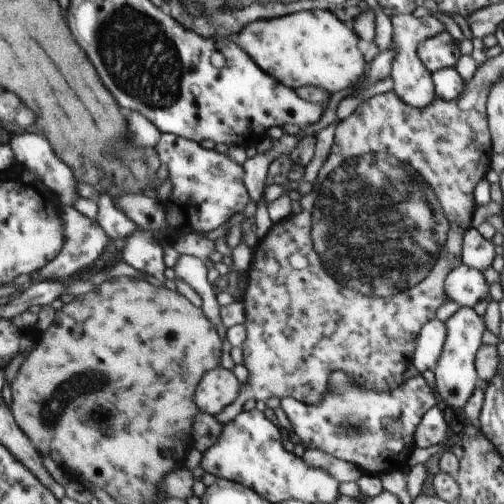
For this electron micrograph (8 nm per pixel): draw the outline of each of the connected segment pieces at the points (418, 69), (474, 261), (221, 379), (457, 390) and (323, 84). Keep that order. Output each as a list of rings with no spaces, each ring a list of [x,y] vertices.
[[[393,13],[388,17],[392,26],[391,48],[396,52],[394,59],[391,61],[389,71],[389,75],[393,79],[392,91],[411,108],[422,109],[426,107],[435,96],[430,72],[427,71],[427,68],[425,68],[415,55],[415,48],[422,40],[427,40],[427,38],[431,38],[445,30],[445,26],[442,26],[441,23],[439,23],[439,18],[433,15],[416,18],[412,13]]]
[[[473,227],[463,235],[461,258],[463,265],[477,270],[485,270],[493,260],[495,250],[491,241],[483,239]]]
[[[213,368],[199,380],[194,391],[194,404],[198,406],[199,413],[214,416],[238,399],[242,385],[231,371]]]
[[[461,307],[446,319],[445,339],[443,340],[440,356],[432,370],[435,375],[435,391],[439,392],[441,407],[458,410],[469,400],[475,386],[474,361],[477,359],[475,350],[481,346],[481,335],[485,329],[482,317],[478,316],[471,307]]]
[[[313,9],[291,13],[273,18],[273,20],[256,20],[243,26],[232,41],[241,47],[254,61],[256,65],[272,79],[279,81],[290,89],[297,87],[314,86],[326,90],[329,94],[339,92],[343,88],[351,86],[363,72],[363,58],[357,50],[357,38],[351,30],[345,28],[345,24],[326,10]]]

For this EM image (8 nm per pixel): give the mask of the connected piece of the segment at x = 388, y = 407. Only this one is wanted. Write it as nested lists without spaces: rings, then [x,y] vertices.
[[[331,372],[326,396],[319,404],[302,404],[291,397],[280,399],[281,410],[304,449],[319,450],[349,461],[367,476],[401,472],[415,456],[413,430],[423,414],[437,405],[433,390],[420,375],[405,380],[394,391],[377,392],[347,378],[347,373]]]

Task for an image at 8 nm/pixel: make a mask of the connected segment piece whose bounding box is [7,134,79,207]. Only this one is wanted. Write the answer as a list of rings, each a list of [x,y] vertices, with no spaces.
[[[23,134],[23,136],[11,136],[7,144],[14,152],[17,164],[30,168],[43,180],[43,184],[61,205],[72,206],[79,197],[75,190],[75,178],[63,162],[55,160],[55,154],[49,148],[49,142],[35,134]]]

